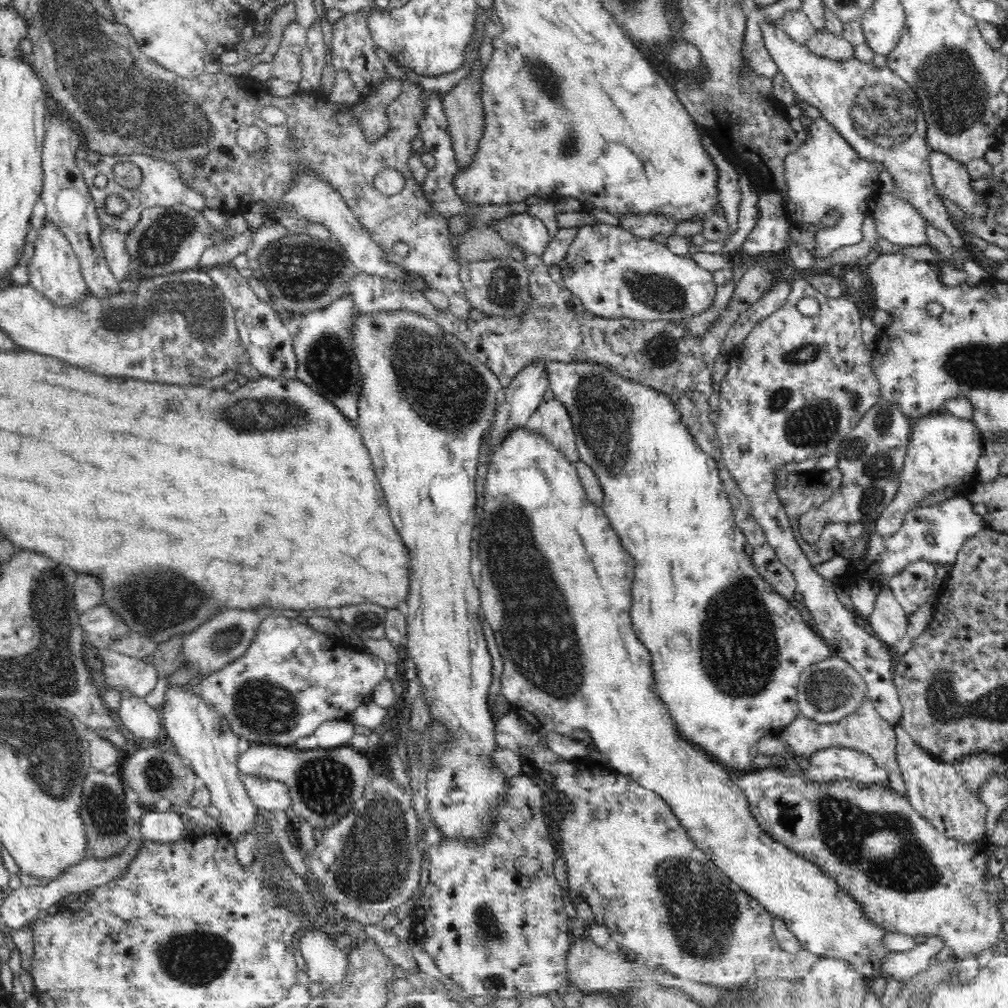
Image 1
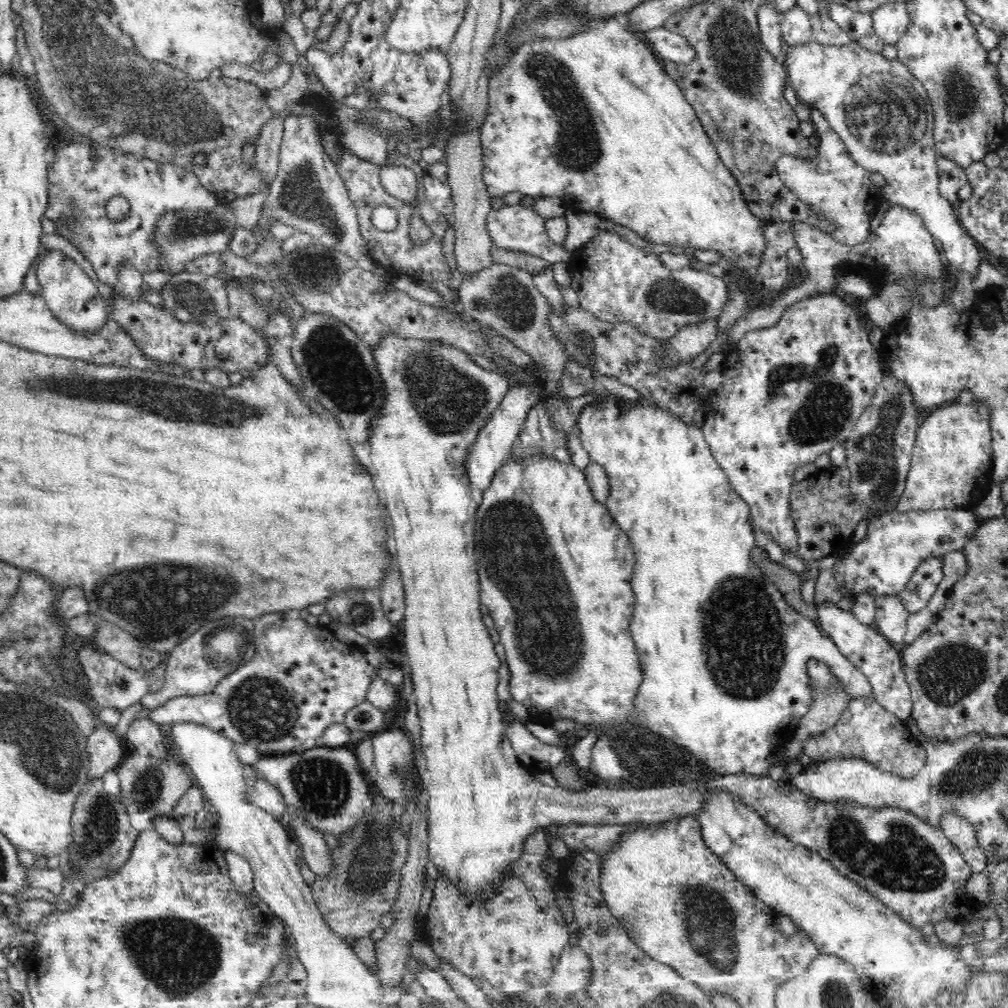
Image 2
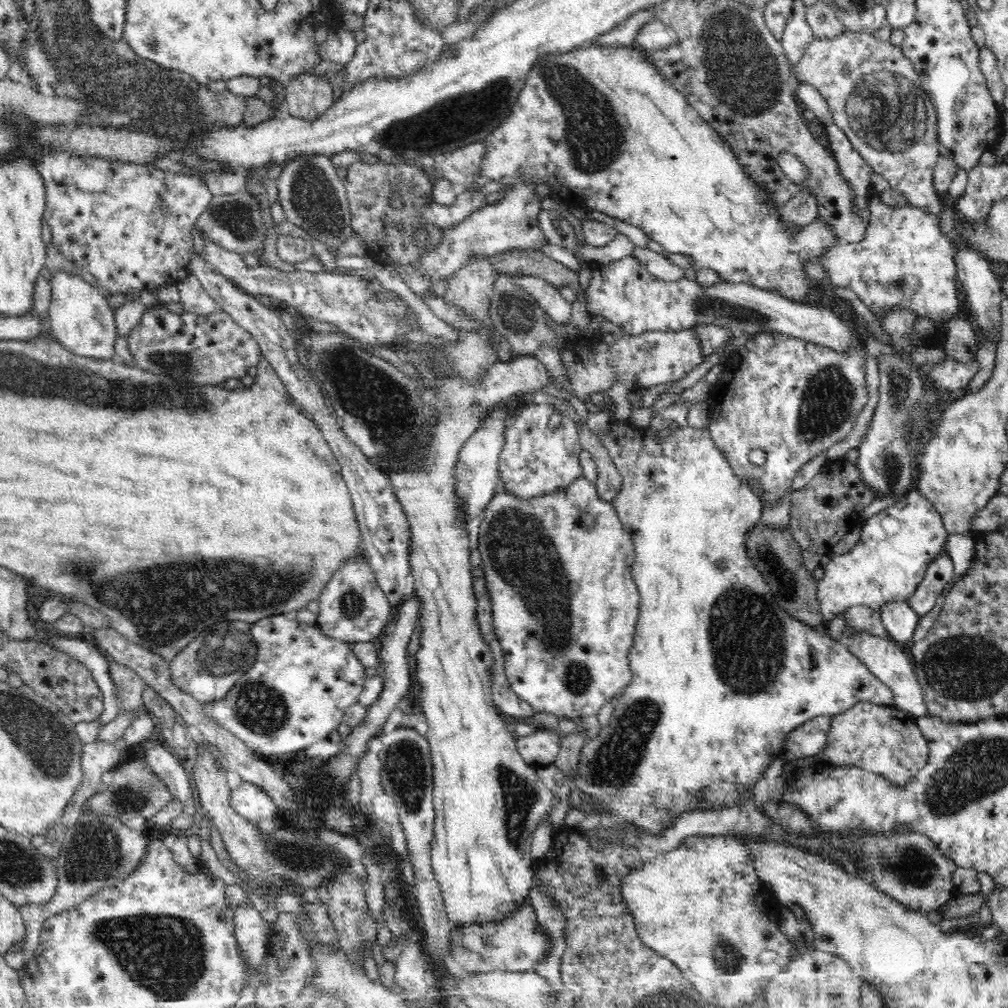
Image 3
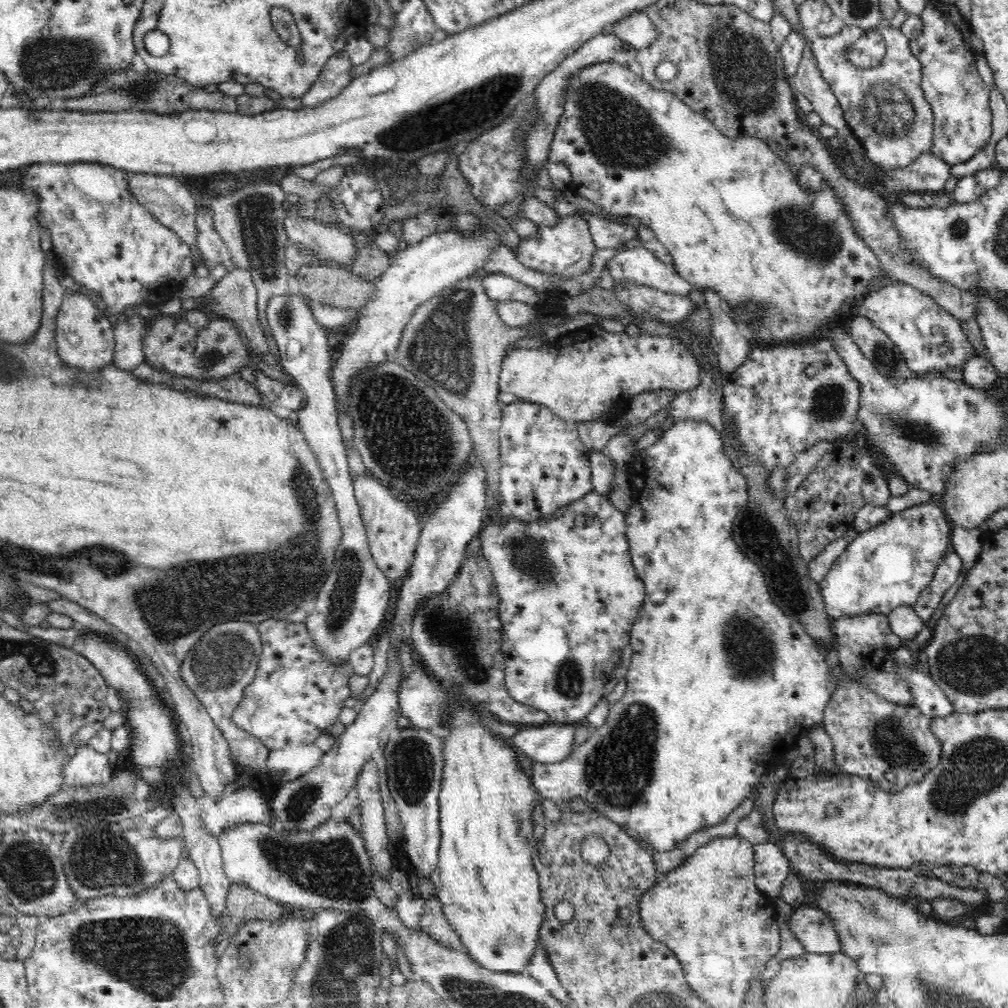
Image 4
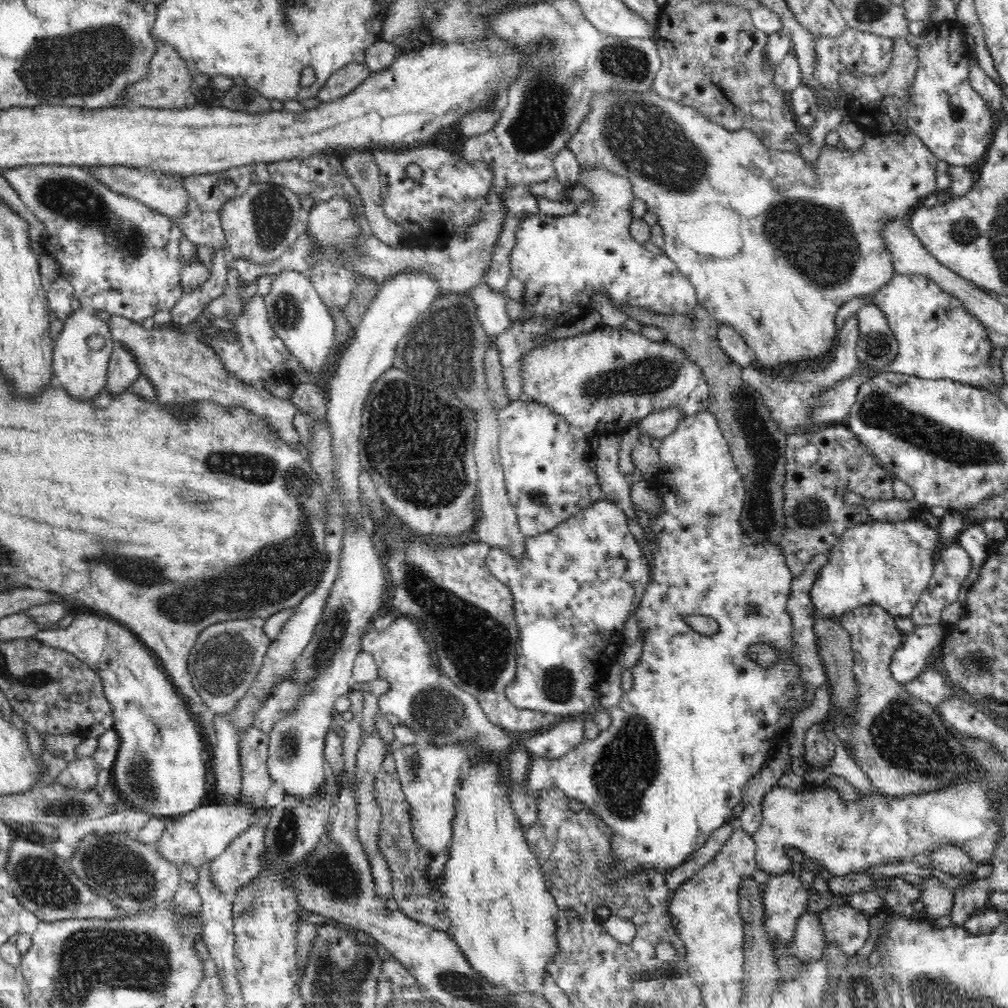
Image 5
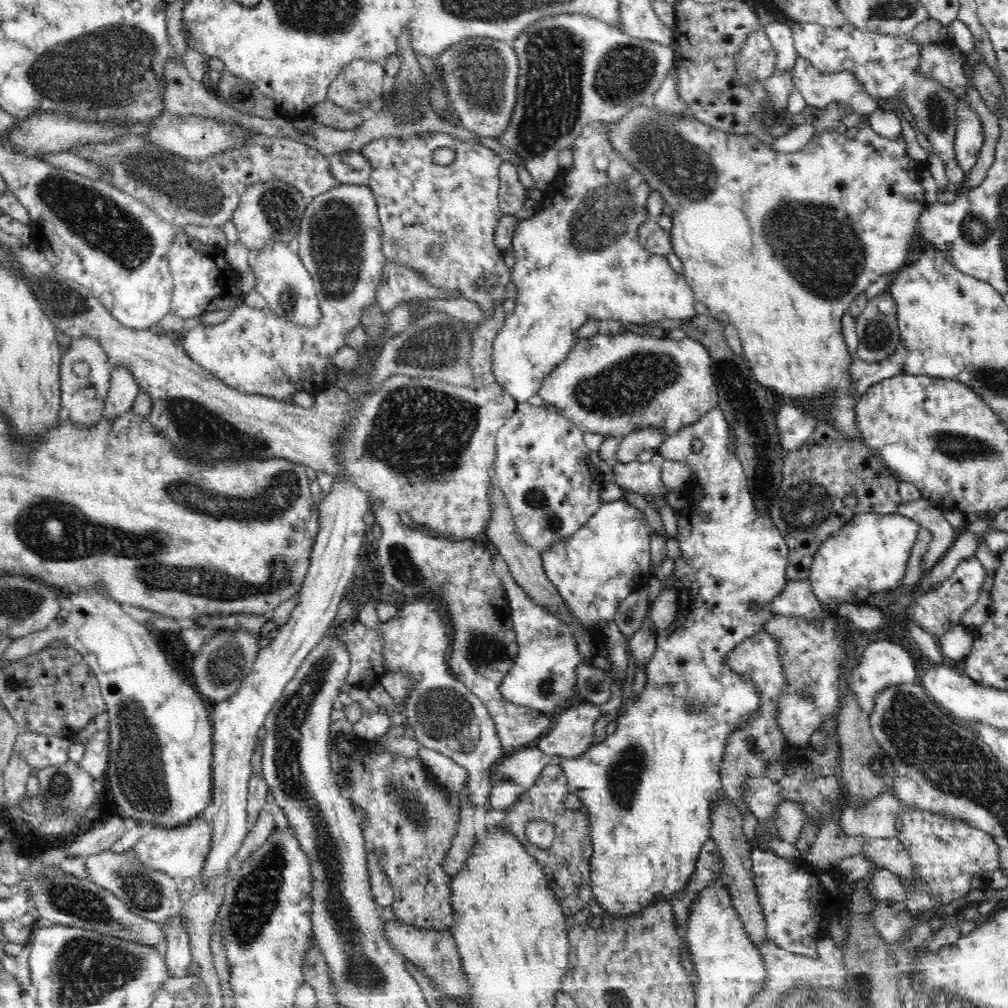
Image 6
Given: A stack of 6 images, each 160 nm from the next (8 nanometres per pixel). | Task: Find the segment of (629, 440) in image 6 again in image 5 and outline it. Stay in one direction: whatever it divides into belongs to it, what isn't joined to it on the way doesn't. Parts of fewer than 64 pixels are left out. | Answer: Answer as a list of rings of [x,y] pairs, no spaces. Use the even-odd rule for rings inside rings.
[[[666,408],[651,412],[640,421],[638,436],[648,434],[652,439],[663,440],[672,434],[680,421],[684,419],[684,413],[678,408]]]

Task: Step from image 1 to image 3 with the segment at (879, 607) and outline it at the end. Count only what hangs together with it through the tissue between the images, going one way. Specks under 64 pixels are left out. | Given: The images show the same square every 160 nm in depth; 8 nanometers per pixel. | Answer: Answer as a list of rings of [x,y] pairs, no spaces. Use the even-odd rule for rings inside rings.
[[[906,601],[888,602],[881,607],[881,620],[890,639],[899,643],[912,640],[920,615]]]

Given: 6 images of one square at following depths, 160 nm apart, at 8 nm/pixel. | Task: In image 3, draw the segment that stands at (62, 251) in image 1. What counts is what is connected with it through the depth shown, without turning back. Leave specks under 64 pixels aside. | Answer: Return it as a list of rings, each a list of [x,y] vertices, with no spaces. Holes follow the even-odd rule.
[[[58,270],[49,281],[52,285],[48,309],[50,330],[59,343],[77,357],[116,359],[114,340],[117,326],[115,311],[108,305],[108,298],[101,295],[94,285],[86,282],[81,274]]]

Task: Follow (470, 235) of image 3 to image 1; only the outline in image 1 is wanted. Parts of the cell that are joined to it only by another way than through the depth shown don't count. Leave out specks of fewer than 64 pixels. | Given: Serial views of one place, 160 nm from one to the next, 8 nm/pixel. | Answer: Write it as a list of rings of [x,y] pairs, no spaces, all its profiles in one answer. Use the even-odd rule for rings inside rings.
[[[528,212],[508,215],[492,225],[504,240],[514,243],[524,253],[542,257],[551,240],[543,221]]]

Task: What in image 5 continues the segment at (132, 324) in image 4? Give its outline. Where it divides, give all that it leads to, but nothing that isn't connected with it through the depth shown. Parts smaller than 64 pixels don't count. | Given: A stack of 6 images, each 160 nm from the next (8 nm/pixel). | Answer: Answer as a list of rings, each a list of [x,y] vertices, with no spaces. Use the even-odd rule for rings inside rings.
[[[114,342],[105,388],[114,395],[128,391],[140,375],[140,367],[138,367],[132,351],[126,345]]]

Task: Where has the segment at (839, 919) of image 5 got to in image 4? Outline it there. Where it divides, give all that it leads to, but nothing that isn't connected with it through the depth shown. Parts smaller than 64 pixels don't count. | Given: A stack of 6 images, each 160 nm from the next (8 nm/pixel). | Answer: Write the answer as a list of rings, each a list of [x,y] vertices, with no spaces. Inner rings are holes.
[[[808,904],[796,908],[789,917],[788,928],[803,944],[806,952],[832,954],[841,951],[840,941],[830,917],[819,908]]]

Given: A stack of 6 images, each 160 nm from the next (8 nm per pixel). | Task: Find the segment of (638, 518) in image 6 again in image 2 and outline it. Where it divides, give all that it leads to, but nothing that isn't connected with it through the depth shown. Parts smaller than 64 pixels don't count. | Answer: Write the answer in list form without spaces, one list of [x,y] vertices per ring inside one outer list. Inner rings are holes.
[[[534,453],[519,459],[511,454],[496,471],[490,486],[483,492],[483,501],[478,507],[475,524],[475,557],[479,574],[481,604],[490,611],[489,616],[494,621],[500,636],[499,641],[506,649],[505,664],[509,669],[509,691],[516,702],[521,702],[527,708],[529,720],[550,725],[560,718],[570,718],[577,726],[590,725],[592,729],[604,726],[607,733],[623,732],[621,738],[625,738],[627,730],[624,728],[619,730],[617,724],[626,720],[628,714],[632,712],[634,698],[643,682],[641,661],[636,653],[635,641],[630,631],[636,602],[630,582],[632,570],[635,567],[635,554],[628,535],[614,520],[607,506],[593,497],[585,472],[573,463],[558,462],[546,453]]]

